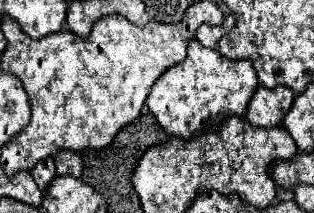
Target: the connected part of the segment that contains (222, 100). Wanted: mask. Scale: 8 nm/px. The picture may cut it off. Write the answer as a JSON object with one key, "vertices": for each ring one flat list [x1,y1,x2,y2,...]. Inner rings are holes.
{"vertices":[[192,39,186,59,158,77,150,89,146,105,166,133,190,139,204,131,210,121,220,123,226,115,244,115,256,87,258,77,248,59,226,61,216,49,206,49]]}

